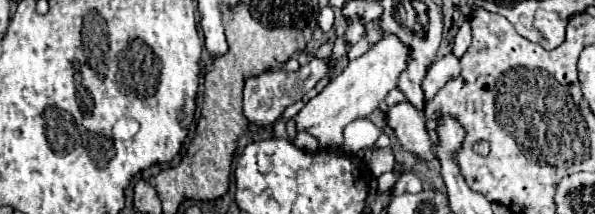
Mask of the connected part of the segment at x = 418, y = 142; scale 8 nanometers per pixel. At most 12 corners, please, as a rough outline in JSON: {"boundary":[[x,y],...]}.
{"boundary":[[412,103],[388,107],[386,121],[404,149],[434,157],[424,115]]}

